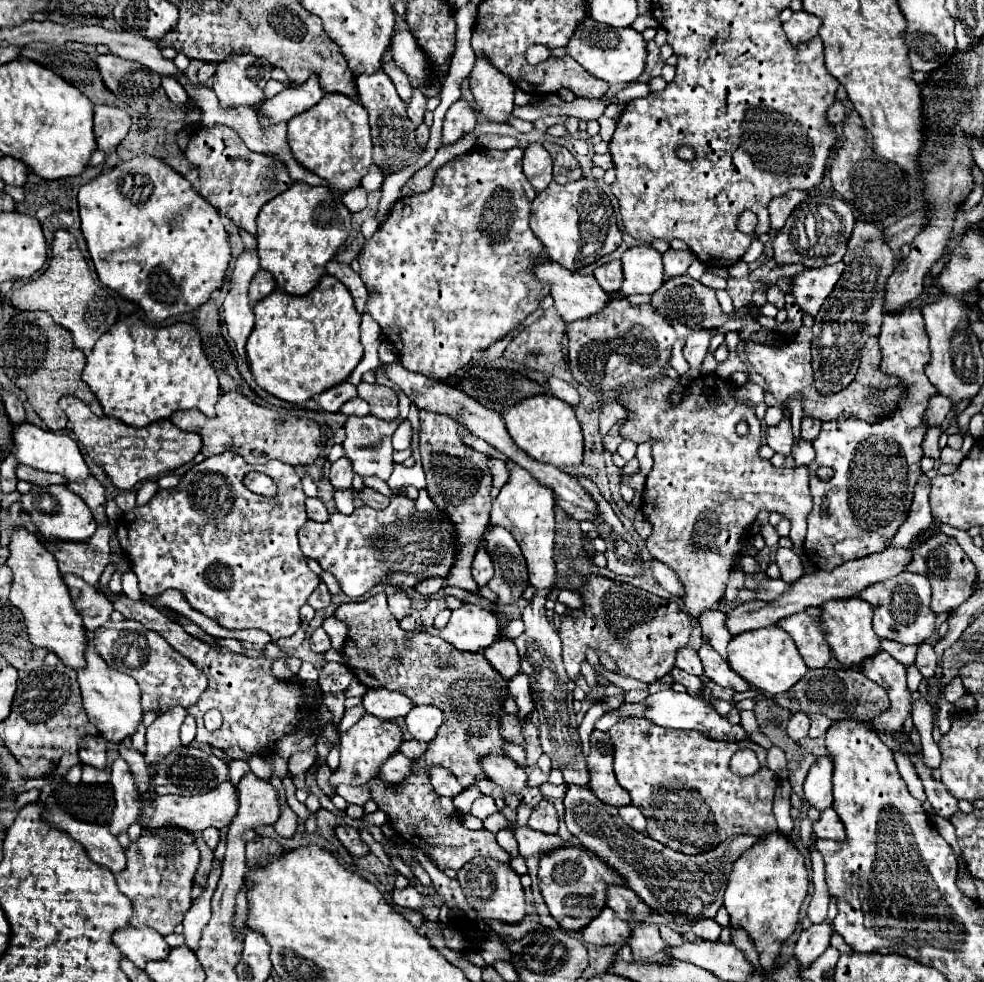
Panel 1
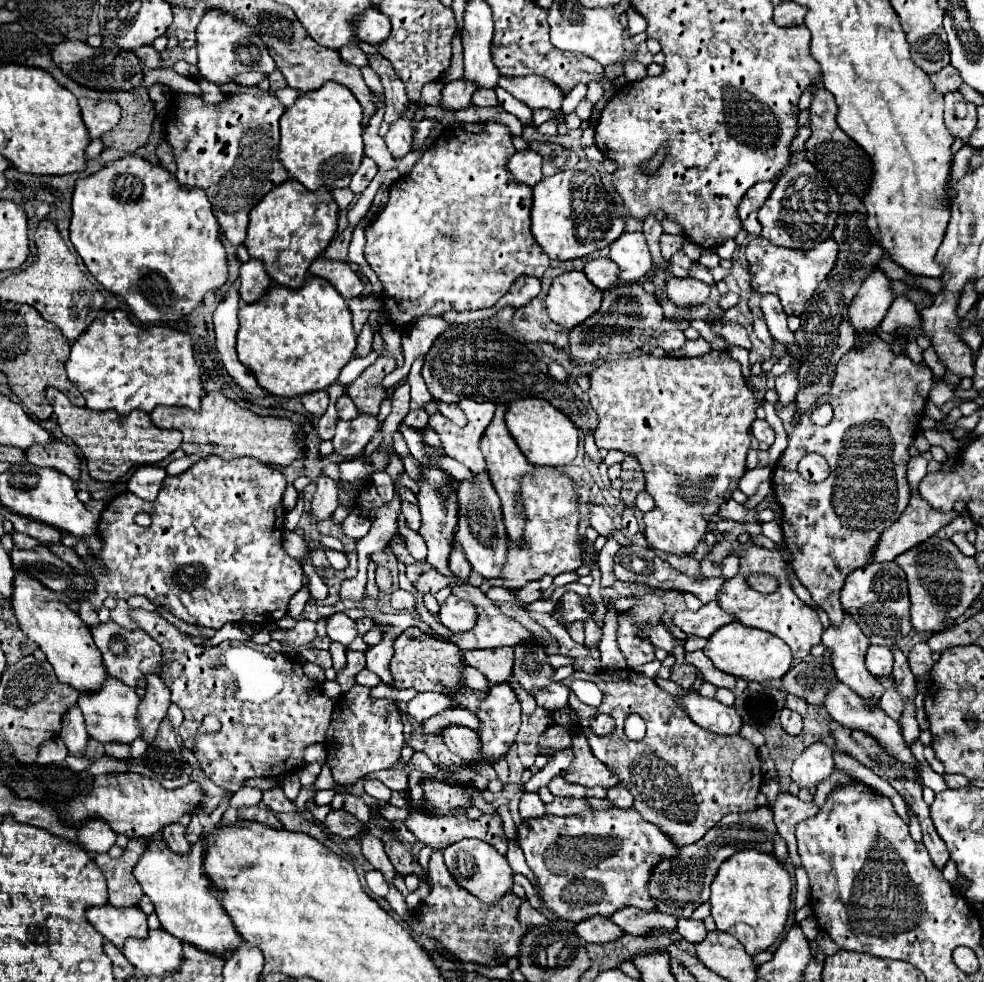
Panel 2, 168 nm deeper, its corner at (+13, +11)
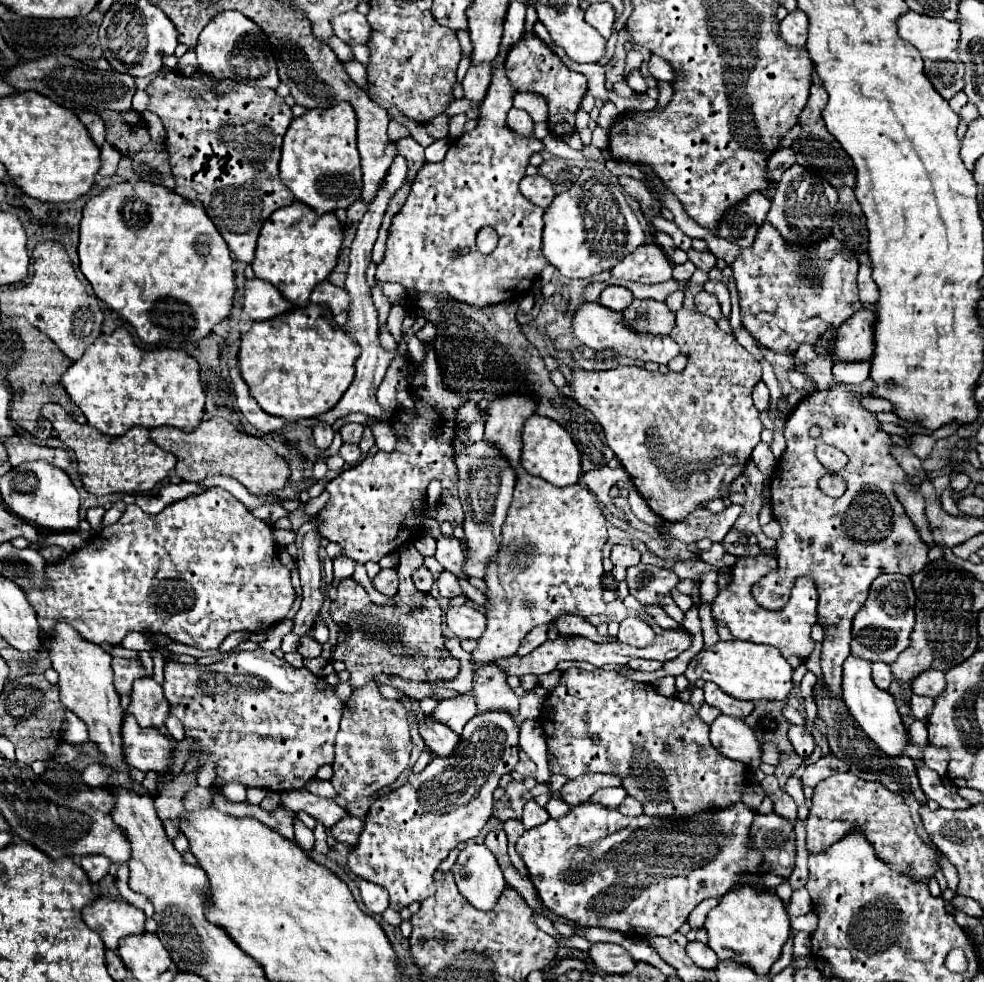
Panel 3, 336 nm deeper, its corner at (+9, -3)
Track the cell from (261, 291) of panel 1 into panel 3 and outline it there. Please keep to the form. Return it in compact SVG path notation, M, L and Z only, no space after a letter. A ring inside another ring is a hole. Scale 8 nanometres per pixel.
M252 278L244 286L244 312L252 320L270 320L286 310L292 310L292 304L282 298L282 294L264 280Z

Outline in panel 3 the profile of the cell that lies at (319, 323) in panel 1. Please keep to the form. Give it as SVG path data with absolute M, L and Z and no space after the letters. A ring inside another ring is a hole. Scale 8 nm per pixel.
M308 304L304 308L294 308L272 320L252 322L252 328L242 334L238 350L238 366L242 378L250 386L250 394L256 398L262 410L272 416L282 416L296 422L298 418L316 418L328 412L348 390L354 378L354 362L358 358L358 346L318 304Z

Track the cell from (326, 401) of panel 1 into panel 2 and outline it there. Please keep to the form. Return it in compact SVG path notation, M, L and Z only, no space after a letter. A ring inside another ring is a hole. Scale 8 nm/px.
M318 390L318 392L310 392L310 394L304 394L302 396L302 404L304 408L314 414L314 416L322 416L328 408L328 392L326 390Z

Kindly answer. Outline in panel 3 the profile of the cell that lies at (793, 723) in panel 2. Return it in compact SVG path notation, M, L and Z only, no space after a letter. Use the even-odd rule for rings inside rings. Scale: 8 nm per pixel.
M790 726L788 738L790 738L794 750L796 750L802 758L808 758L808 756L814 752L814 748L816 748L816 742L814 742L812 734L810 734L804 726Z

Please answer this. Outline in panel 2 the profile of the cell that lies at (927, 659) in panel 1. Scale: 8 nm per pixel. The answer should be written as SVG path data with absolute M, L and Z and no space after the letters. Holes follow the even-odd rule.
M920 642L920 644L914 644L914 648L910 650L908 654L908 662L910 662L910 670L914 676L922 676L922 674L928 674L934 660L932 660L932 652L928 648L926 642Z

